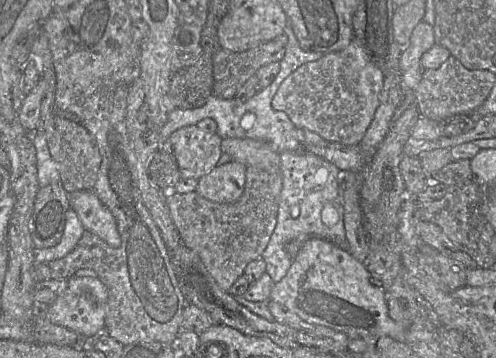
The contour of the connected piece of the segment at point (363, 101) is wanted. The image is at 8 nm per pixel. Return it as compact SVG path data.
M353 40L341 51L324 54L291 73L272 99L274 110L284 112L296 128L308 129L327 142L358 145L379 105L384 75Z

